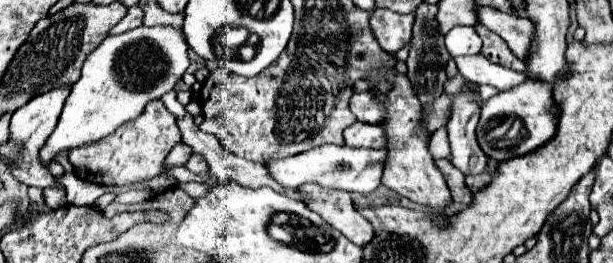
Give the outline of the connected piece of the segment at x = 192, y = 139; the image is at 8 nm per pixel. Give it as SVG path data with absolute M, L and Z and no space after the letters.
M187 114L187 116L185 116L183 120L179 120L177 124L179 124L179 130L181 130L183 142L185 142L185 144L189 144L189 146L193 148L193 154L199 154L199 156L209 164L209 174L211 174L211 176L215 176L219 182L233 180L233 182L237 182L237 184L241 184L241 186L249 186L249 188L271 186L273 190L283 192L283 194L287 194L289 198L297 198L297 200L301 198L301 196L297 194L297 190L281 188L281 186L279 186L279 184L269 176L269 172L267 172L267 168L265 168L263 164L259 164L259 162L251 162L251 160L245 160L245 158L239 158L239 156L233 156L233 154L229 154L227 150L223 150L223 146L219 144L219 140L217 140L215 136L205 134L205 132L201 132L201 130L197 128L197 124L193 122L193 116L191 116L191 114Z

